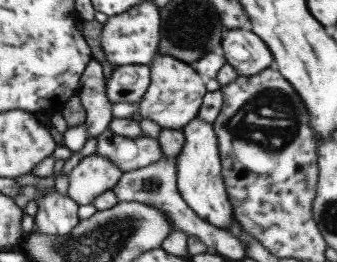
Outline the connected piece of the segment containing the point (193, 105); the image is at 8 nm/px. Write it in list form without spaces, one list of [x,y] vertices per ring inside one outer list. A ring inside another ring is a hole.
[[[156,54],[150,68],[150,85],[139,101],[139,114],[142,119],[151,120],[163,129],[178,130],[198,118],[203,95],[207,93],[206,79],[191,65],[174,56]]]

